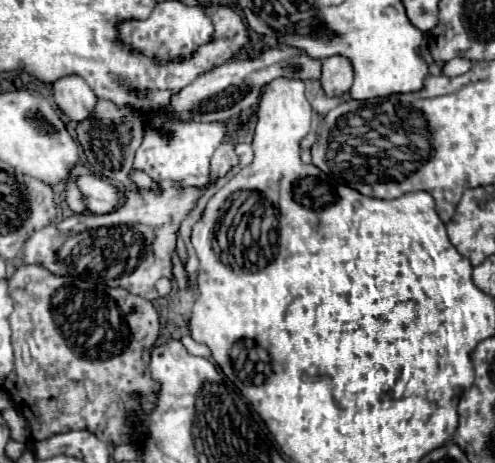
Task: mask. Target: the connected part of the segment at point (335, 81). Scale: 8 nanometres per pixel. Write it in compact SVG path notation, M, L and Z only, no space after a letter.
M330 56L322 62L322 88L328 96L346 94L352 86L354 70L346 56Z

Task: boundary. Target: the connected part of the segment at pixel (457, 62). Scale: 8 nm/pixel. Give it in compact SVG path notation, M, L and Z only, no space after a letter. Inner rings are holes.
M454 58L454 60L448 60L448 62L442 66L442 74L444 74L444 76L450 76L450 78L452 78L452 76L460 76L460 74L468 72L470 66L472 66L470 60L466 60L466 58Z

